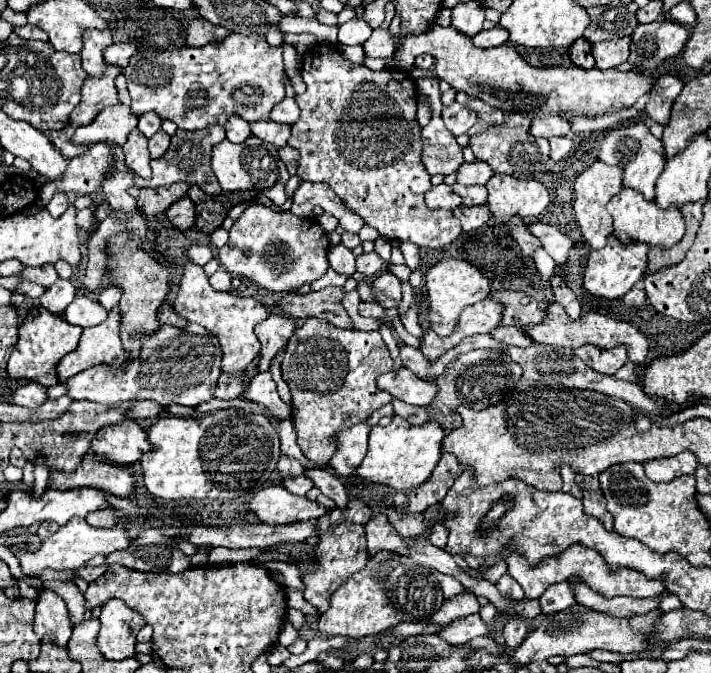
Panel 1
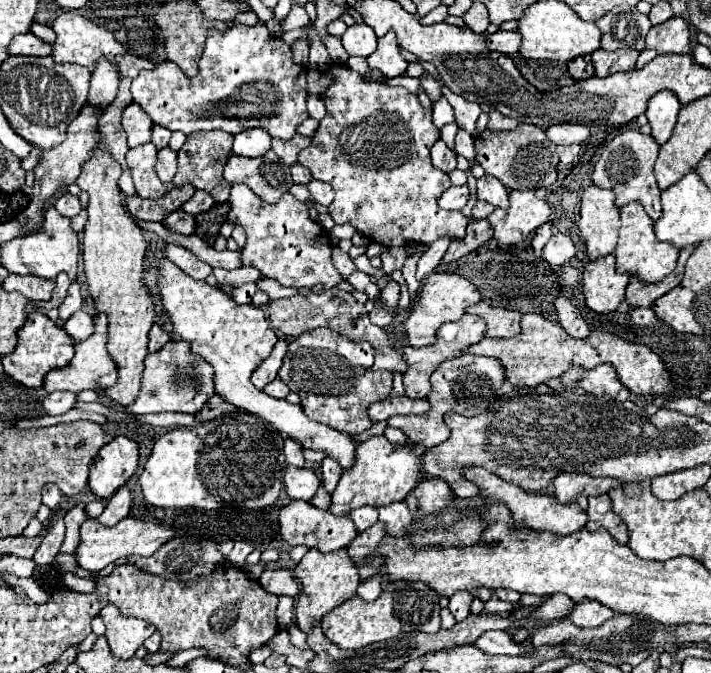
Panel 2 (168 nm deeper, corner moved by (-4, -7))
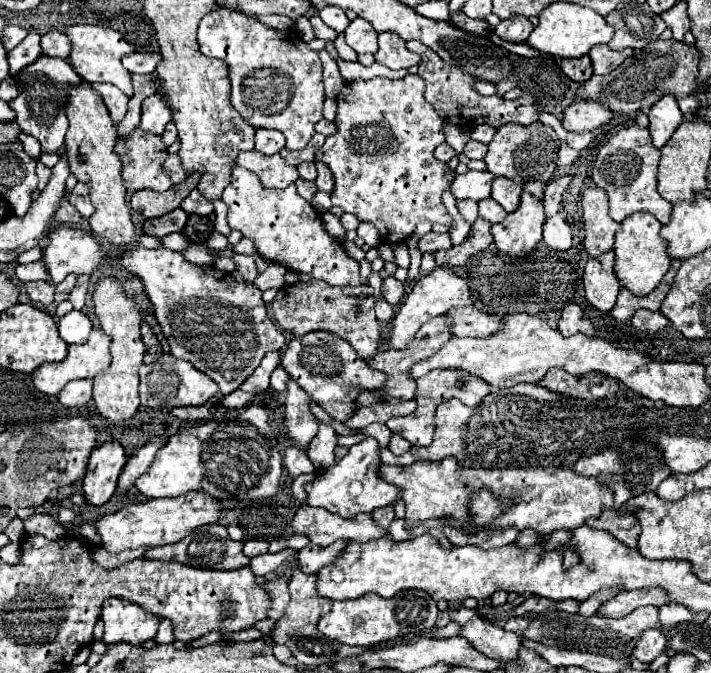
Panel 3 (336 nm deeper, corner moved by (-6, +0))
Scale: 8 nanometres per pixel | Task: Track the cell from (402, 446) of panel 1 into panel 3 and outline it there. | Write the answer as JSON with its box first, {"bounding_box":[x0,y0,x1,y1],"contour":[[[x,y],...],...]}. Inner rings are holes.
{"bounding_box":[305,438,399,518],"contour":[[[365,438],[363,442],[351,446],[341,460],[337,460],[327,472],[323,472],[311,484],[305,486],[309,494],[307,504],[321,506],[343,518],[353,518],[359,512],[373,512],[375,508],[389,506],[395,500],[399,500],[399,488],[379,478],[379,466],[381,466],[379,450],[381,446],[375,438]]]}

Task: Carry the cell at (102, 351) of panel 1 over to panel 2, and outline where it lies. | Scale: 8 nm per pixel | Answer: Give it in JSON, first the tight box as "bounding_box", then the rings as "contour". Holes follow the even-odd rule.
{"bounding_box":[43,315,117,393],"contour":[[[95,315],[93,319],[95,331],[91,337],[87,337],[81,343],[75,343],[75,357],[71,359],[69,365],[61,369],[53,369],[47,373],[43,381],[43,393],[53,393],[53,391],[85,391],[85,389],[97,389],[97,387],[111,387],[117,381],[117,365],[107,353],[107,317],[105,315]]]}

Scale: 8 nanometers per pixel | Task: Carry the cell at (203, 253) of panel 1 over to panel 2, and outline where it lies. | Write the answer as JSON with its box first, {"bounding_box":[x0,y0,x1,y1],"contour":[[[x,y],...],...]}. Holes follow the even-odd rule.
{"bounding_box":[163,243,213,279],"contour":[[[165,243],[163,253],[167,259],[171,259],[173,263],[177,263],[187,275],[191,275],[193,279],[207,279],[207,275],[213,273],[213,268],[203,261],[199,261],[189,249],[181,247],[181,245],[173,245],[173,243]]]}

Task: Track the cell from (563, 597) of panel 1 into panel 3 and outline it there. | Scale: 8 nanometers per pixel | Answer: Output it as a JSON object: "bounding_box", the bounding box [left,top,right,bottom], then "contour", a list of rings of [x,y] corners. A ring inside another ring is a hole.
{"bounding_box":[597,588,667,618],"contour":[[[651,588],[651,590],[631,590],[631,592],[619,592],[615,598],[607,600],[601,604],[601,608],[597,610],[599,616],[605,618],[623,618],[627,614],[631,614],[635,608],[639,606],[663,606],[667,604],[667,596],[663,590],[659,588]]]}

